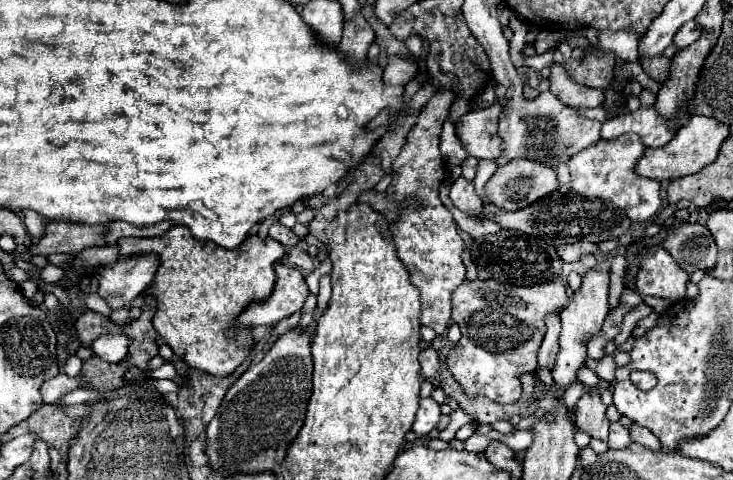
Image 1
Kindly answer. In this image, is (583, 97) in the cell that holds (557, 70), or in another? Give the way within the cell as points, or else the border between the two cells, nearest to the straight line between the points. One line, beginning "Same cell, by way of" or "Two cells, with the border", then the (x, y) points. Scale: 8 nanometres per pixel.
Same cell, by way of (565, 86)

